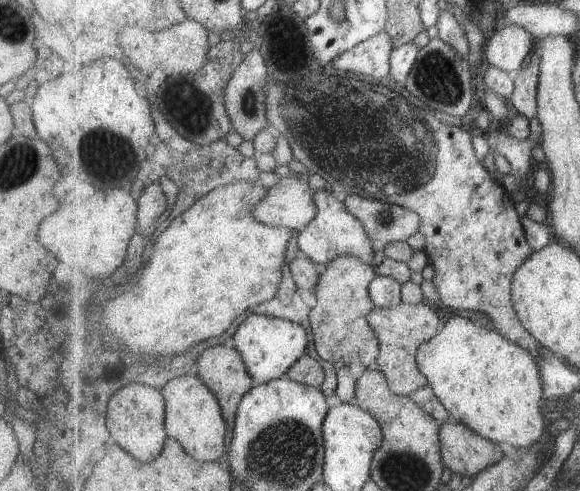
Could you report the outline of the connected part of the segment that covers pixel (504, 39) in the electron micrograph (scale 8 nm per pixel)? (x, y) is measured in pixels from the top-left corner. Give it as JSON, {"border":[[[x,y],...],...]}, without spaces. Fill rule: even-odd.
{"border":[[[504,23],[489,35],[484,51],[487,65],[519,70],[529,53],[535,51],[535,35],[520,25]]]}

